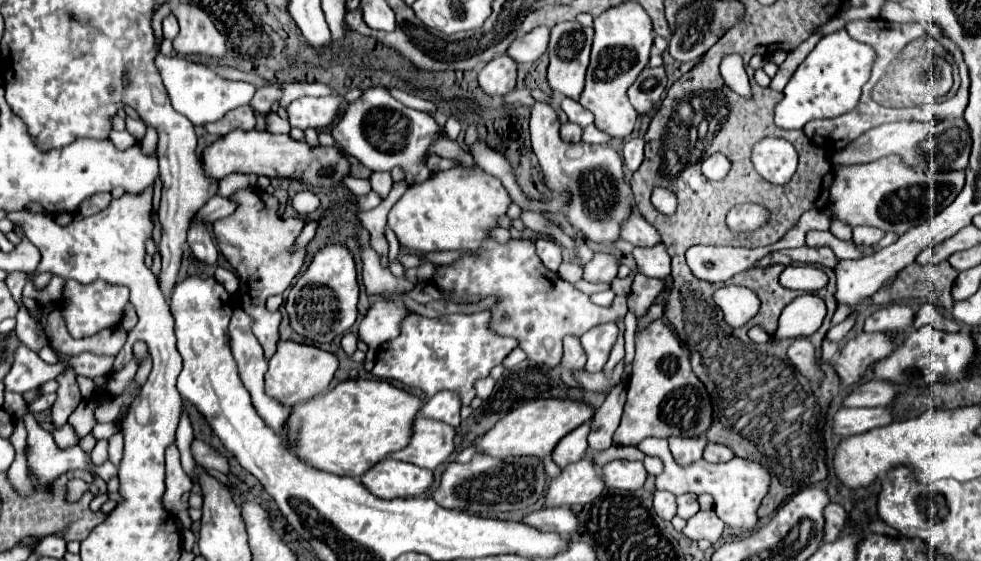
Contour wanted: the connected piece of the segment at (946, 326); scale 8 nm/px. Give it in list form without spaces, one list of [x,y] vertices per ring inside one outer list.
[[[923,304],[923,306],[921,306],[921,310],[919,310],[917,316],[915,316],[913,328],[921,328],[921,326],[927,326],[927,324],[935,326],[937,330],[947,330],[949,334],[961,330],[959,324],[957,324],[953,318],[945,316],[945,314],[943,314],[941,310],[937,310],[933,304]]]

